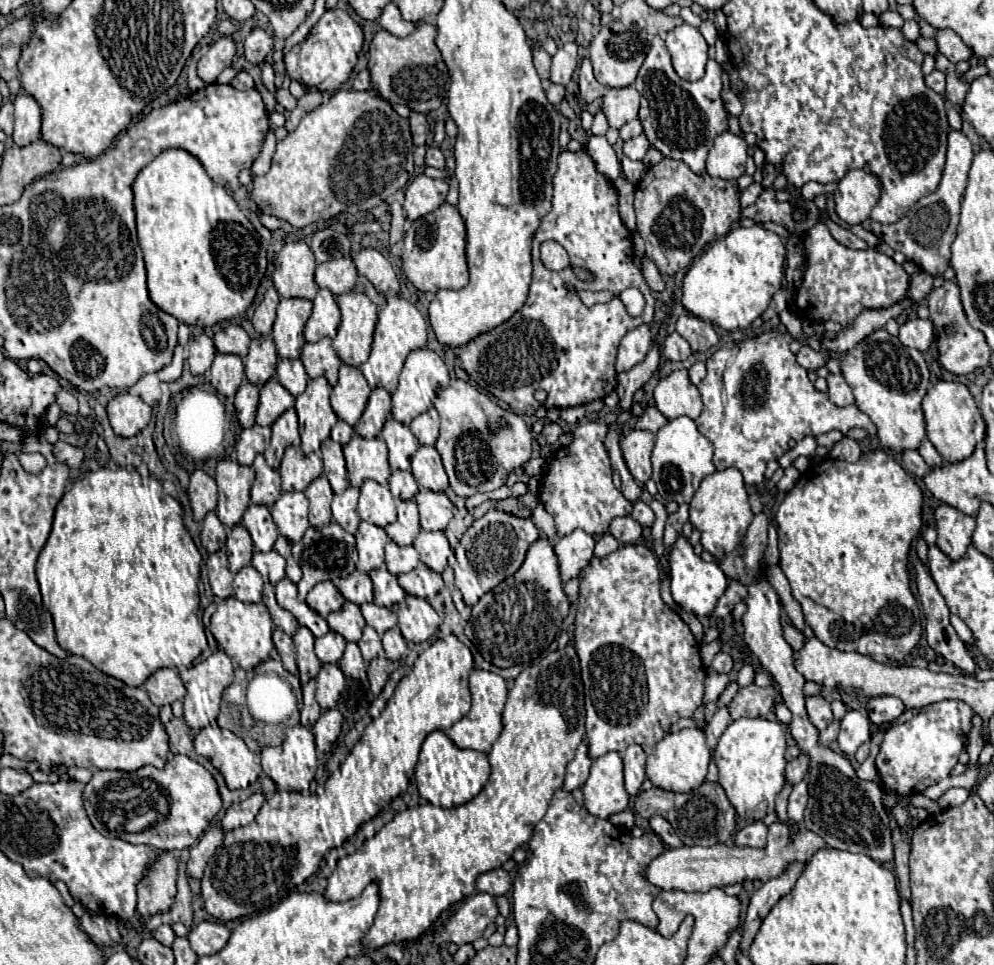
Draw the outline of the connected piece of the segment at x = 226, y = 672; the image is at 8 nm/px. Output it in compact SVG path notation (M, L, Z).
M217 650L215 654L211 654L207 660L181 668L179 676L187 688L185 700L183 700L183 716L185 721L193 730L203 730L203 728L220 728L217 724L217 714L219 714L219 702L221 702L222 694L225 688L233 682L233 664L231 658L223 652Z

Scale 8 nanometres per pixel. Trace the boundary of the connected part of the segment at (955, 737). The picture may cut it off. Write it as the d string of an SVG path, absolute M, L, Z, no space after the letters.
M943 700L925 706L909 722L889 728L875 758L875 766L881 776L881 788L887 792L891 790L895 796L909 796L923 792L925 788L937 784L941 778L947 778L957 766L957 758L969 742L973 716L975 712L965 702Z

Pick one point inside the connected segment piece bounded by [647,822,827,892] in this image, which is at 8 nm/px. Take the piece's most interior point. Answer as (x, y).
(690, 868)

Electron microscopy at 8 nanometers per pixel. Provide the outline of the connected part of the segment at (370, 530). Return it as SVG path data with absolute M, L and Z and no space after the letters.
M361 522L355 538L357 538L357 552L359 552L357 568L363 572L371 572L379 568L385 562L383 548L389 542L385 530L371 522Z

